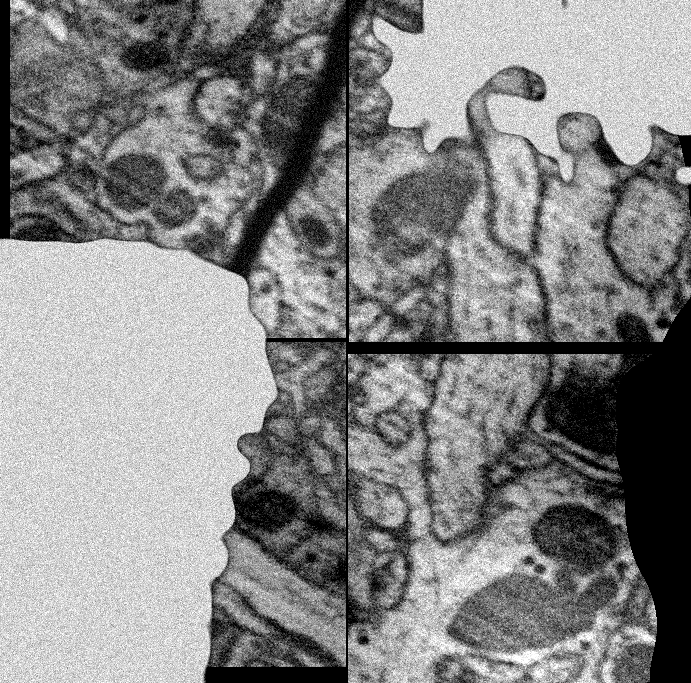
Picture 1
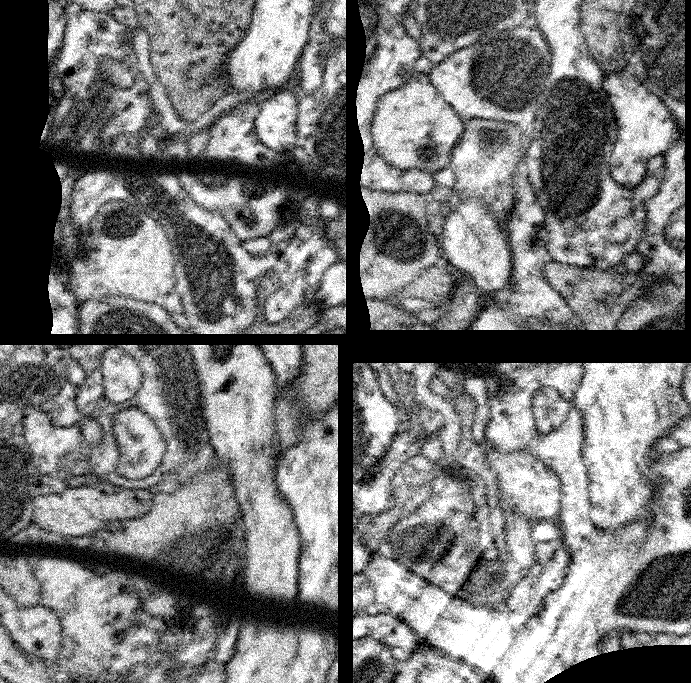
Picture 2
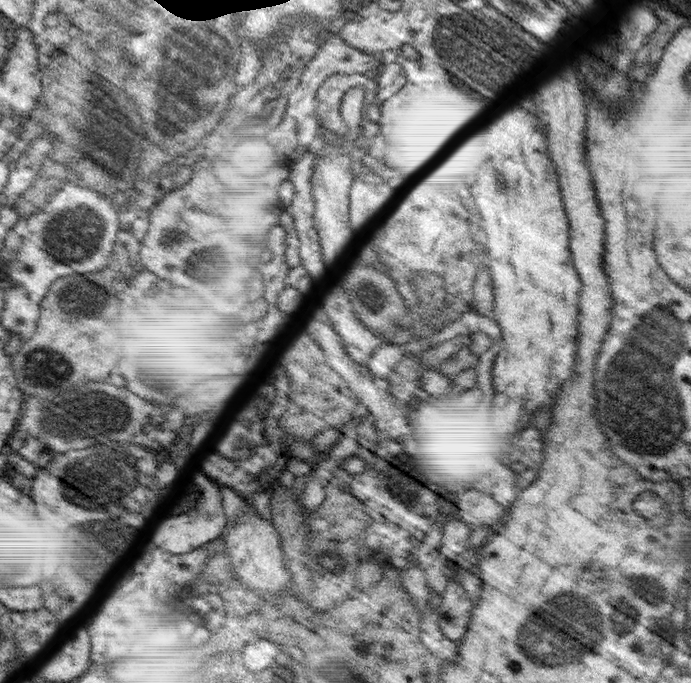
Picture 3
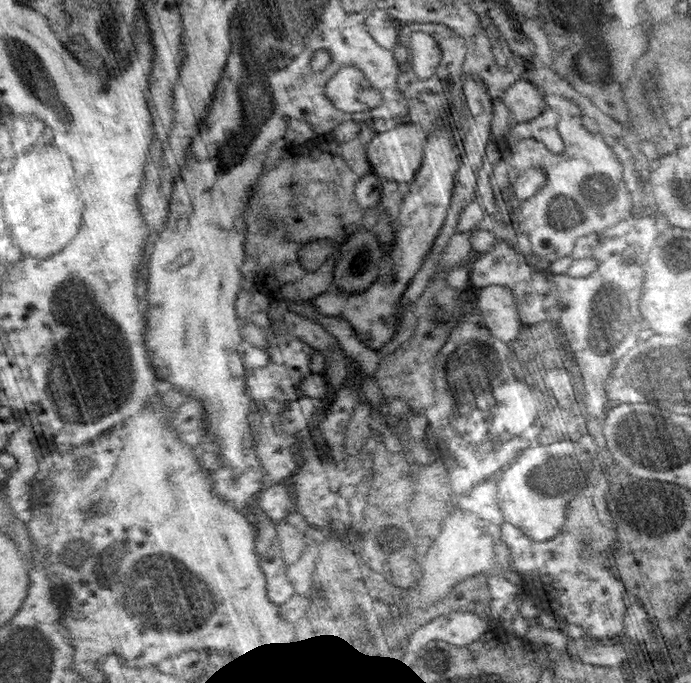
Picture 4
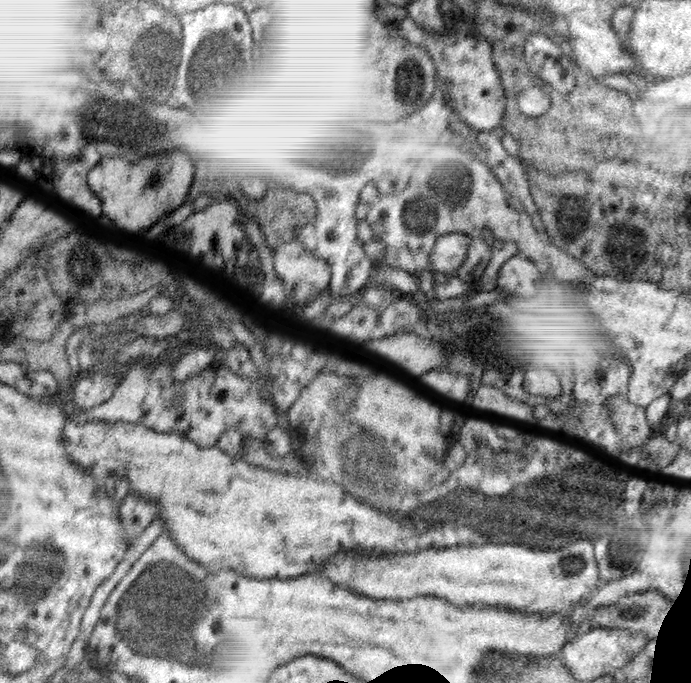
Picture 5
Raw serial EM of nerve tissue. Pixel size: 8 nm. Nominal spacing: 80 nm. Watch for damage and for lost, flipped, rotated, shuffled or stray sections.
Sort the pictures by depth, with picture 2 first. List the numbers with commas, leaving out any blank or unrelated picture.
2, 1, 5, 4, 3

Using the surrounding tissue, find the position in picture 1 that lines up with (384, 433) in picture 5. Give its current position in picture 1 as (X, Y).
(382, 202)

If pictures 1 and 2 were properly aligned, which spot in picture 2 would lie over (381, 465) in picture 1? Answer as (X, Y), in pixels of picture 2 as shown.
(538, 448)

